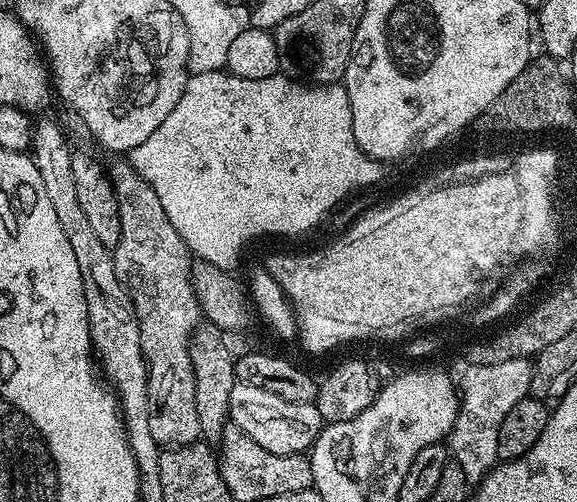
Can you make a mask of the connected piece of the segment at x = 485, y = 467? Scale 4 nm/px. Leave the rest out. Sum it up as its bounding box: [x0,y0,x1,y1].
[447,358,533,484]

